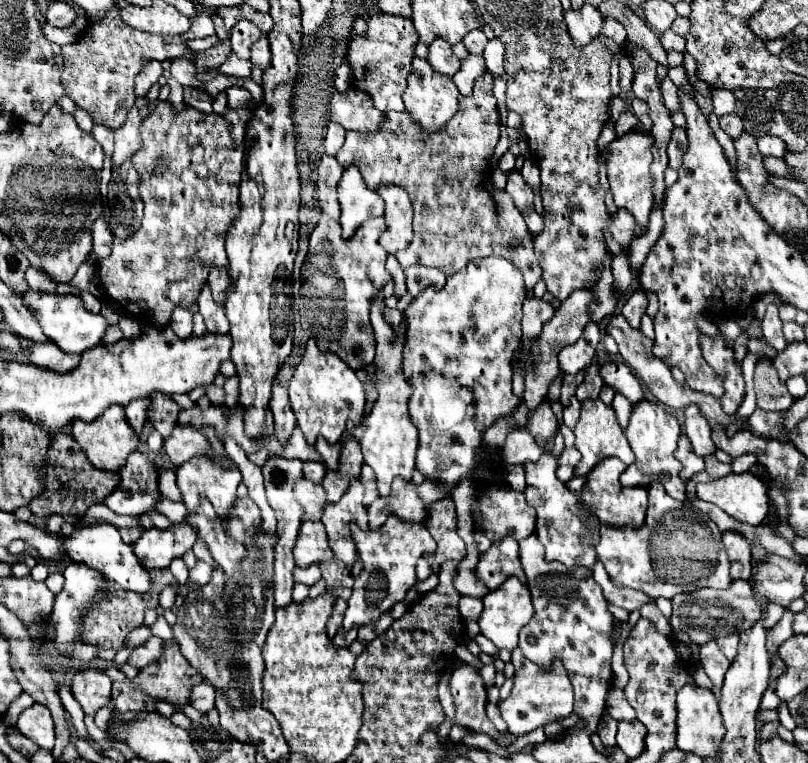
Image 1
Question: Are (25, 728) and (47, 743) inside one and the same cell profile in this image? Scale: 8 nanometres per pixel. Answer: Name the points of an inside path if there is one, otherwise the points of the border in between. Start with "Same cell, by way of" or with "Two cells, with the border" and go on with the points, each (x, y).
Same cell, by way of (38, 729)

